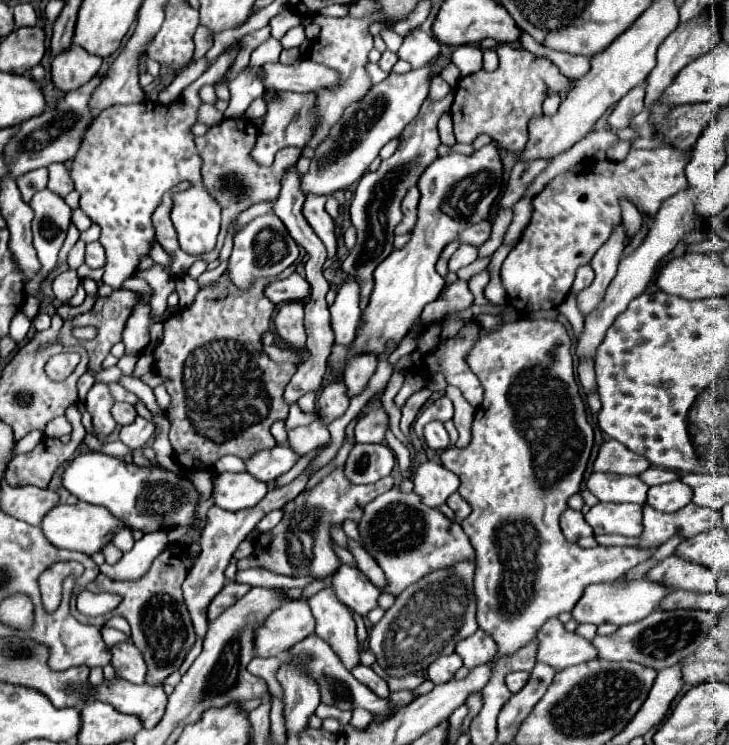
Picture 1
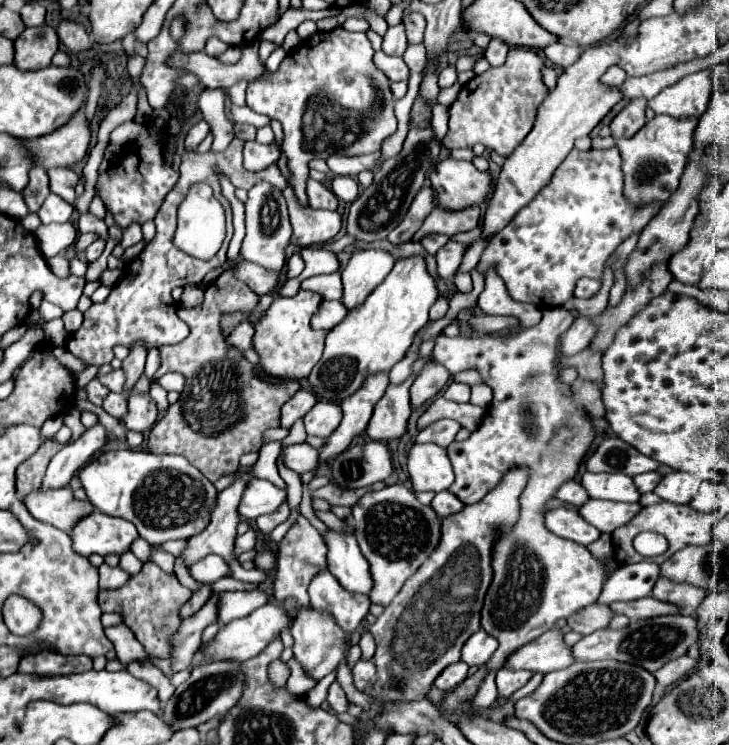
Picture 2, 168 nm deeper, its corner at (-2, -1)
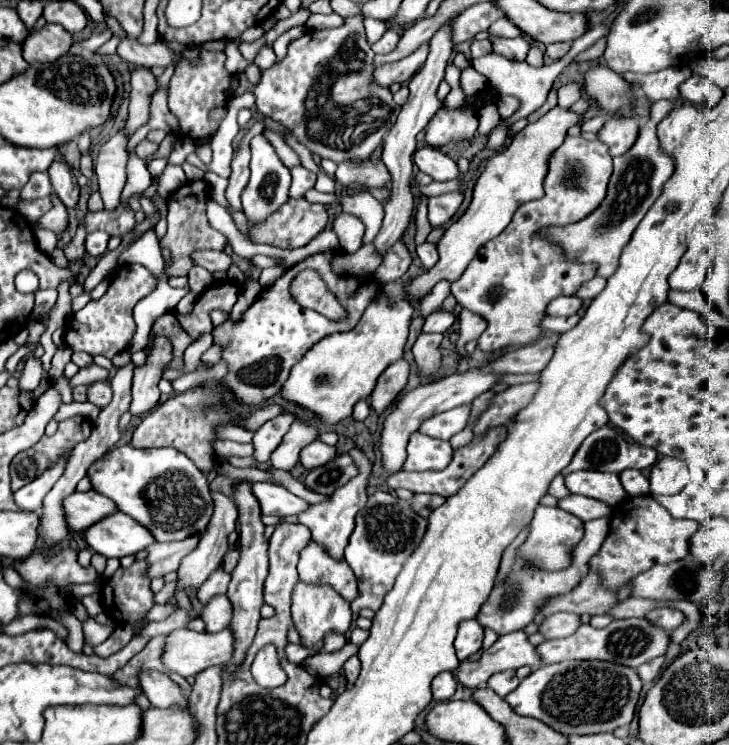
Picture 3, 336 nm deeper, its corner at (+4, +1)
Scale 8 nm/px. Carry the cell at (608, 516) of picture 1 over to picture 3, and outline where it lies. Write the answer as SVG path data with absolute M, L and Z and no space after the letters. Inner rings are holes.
M568 495L566 499L558 501L558 507L580 517L582 521L592 521L592 519L612 515L612 507L608 503L602 503L602 501L596 501L590 497L582 497L582 495Z

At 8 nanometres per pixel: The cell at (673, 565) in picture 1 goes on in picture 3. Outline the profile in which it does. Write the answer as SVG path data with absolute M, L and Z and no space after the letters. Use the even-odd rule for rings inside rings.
M656 607L652 609L648 615L646 615L654 625L660 625L664 627L666 631L674 631L676 627L682 625L684 621L684 613L680 613L678 609L672 609L672 607Z

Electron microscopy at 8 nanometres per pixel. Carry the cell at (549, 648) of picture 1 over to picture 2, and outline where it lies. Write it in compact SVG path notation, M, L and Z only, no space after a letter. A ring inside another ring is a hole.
M558 627L554 631L542 633L538 639L518 647L508 655L504 669L526 669L532 673L550 673L562 667L568 667L574 661L570 649L562 641L562 633Z

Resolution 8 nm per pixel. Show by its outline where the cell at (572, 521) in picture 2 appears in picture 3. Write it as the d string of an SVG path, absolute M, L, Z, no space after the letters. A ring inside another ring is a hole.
M538 505L534 519L530 523L530 535L526 539L526 543L520 547L520 557L524 557L526 561L532 561L536 565L540 565L542 569L564 569L564 565L570 565L570 549L582 539L584 535L584 523L562 511L560 507L544 507Z

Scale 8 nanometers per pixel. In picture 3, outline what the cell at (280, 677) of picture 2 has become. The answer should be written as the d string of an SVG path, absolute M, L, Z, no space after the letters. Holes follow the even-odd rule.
M288 643L286 645L286 659L290 661L290 663L300 663L300 661L304 661L306 657L308 657L310 653L302 647L302 645L294 645L294 643Z

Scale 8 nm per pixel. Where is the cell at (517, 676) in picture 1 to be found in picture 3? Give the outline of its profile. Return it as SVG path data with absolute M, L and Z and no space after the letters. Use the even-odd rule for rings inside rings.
M502 671L502 673L496 673L494 677L488 679L488 687L492 691L496 691L500 697L506 697L510 691L514 691L518 687L518 677L514 675L514 671Z

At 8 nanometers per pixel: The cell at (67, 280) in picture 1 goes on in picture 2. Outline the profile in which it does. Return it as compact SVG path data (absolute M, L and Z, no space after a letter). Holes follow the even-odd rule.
M54 255L54 257L50 257L50 259L48 259L48 265L50 265L50 269L52 269L58 277L70 275L70 271L68 271L68 259L66 259L64 255Z

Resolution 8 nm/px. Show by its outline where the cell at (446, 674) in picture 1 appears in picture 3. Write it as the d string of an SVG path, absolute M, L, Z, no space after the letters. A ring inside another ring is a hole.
M444 671L444 673L438 673L432 681L432 697L434 701L446 701L454 695L456 691L456 679L450 671Z

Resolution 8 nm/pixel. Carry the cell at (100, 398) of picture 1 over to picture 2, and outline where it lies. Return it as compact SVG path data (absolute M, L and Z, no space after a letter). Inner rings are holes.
M98 423L90 429L86 429L86 433L80 439L66 443L62 447L62 451L52 457L40 489L46 491L46 489L66 487L70 483L70 479L88 463L90 455L106 443L106 435L108 435L108 431Z

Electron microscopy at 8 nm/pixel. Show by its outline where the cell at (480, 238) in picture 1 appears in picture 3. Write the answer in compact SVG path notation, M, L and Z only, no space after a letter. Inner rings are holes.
M452 191L452 193L444 193L438 197L430 197L428 203L428 221L432 223L432 227L440 227L444 223L448 223L456 211L460 209L464 201L464 195L460 191Z

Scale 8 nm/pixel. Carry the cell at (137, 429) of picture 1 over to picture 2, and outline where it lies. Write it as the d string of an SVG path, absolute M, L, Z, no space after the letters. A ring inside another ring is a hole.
M136 393L130 395L128 399L128 413L122 419L124 425L132 431L146 431L150 429L158 419L158 409L156 403L152 401L152 397L148 393Z

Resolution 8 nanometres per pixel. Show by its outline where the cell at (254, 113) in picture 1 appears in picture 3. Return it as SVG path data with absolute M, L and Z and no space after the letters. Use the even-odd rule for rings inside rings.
M286 201L266 223L254 225L250 235L254 243L272 243L282 249L308 245L328 227L328 211L320 203Z

